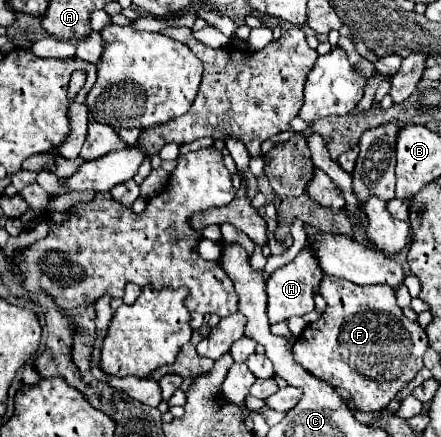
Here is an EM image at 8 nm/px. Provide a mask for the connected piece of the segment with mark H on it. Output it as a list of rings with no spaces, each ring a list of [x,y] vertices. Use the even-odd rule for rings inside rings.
[[[302,249],[298,253],[298,257],[280,267],[268,281],[266,281],[266,293],[268,293],[268,317],[270,323],[278,323],[278,321],[286,321],[294,315],[306,315],[310,311],[314,311],[314,293],[318,293],[320,289],[320,281],[322,281],[322,269],[318,269],[318,261],[314,261],[314,253],[310,253],[310,249]]]

